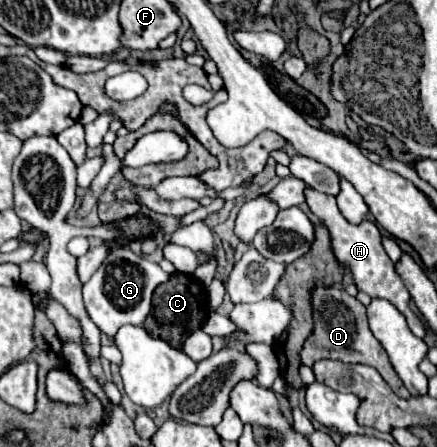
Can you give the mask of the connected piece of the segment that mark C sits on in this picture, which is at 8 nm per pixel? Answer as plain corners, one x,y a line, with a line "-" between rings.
172,274
168,282
164,282
162,286
156,288
154,292
154,304
152,310
148,314
148,318
144,320
144,328
154,336
154,338
162,338
166,340
170,346
180,348
182,344
182,336
186,338
188,334
192,334
206,318
208,314
208,302
206,302
206,290
200,282
196,282
194,276
186,276
186,274

